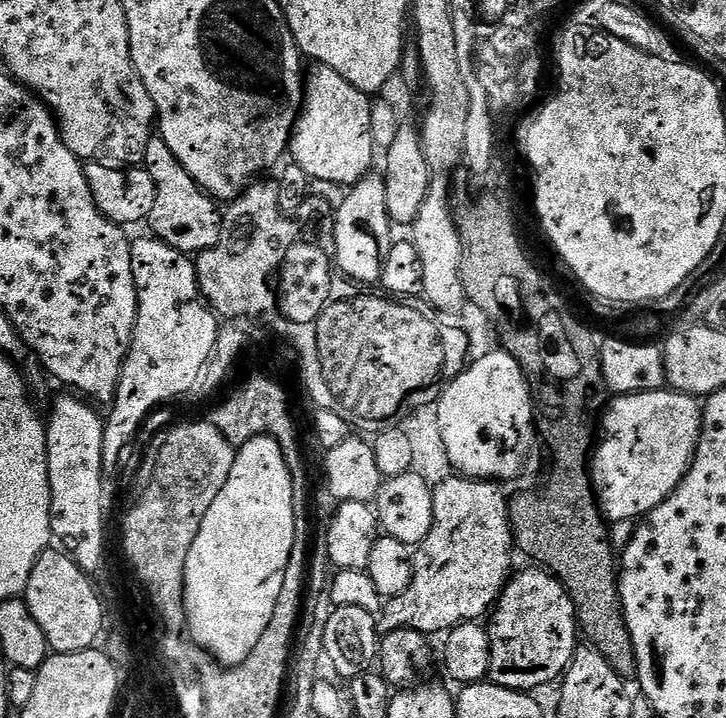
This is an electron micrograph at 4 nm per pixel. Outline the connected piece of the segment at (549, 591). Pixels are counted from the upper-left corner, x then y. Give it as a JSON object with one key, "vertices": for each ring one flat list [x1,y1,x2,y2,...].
{"vertices":[[531,567,525,572,517,571,505,584,494,608,496,621,490,624,494,651,491,683,527,693,551,680,559,681,569,671,578,652,576,605,567,588,543,567]]}

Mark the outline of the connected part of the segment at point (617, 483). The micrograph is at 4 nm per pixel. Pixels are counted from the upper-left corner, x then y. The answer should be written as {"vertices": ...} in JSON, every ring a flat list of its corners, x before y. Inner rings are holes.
{"vertices":[[675,390,620,394,615,399,607,405,604,441,601,444,599,441,594,452,596,457,591,457,590,475,600,502,600,511,605,517,612,522,620,519,636,522,664,503,684,481,684,475,692,467,696,459,696,448,700,445,700,434,704,430,704,410,697,397]]}

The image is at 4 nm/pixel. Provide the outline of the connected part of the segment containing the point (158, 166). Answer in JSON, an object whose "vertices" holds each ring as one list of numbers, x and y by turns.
{"vertices":[[156,138,146,150,142,161,143,167,156,183,156,205,150,217,151,230,159,239,173,244,179,252,199,254,221,243,220,212,217,201,209,196,194,178,178,162,164,141]]}

